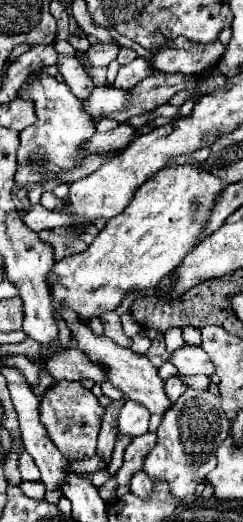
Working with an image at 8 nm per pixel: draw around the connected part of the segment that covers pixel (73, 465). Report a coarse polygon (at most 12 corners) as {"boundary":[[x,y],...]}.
{"boundary":[[86,458],[86,462],[68,462],[70,470],[98,472],[102,458]]}

